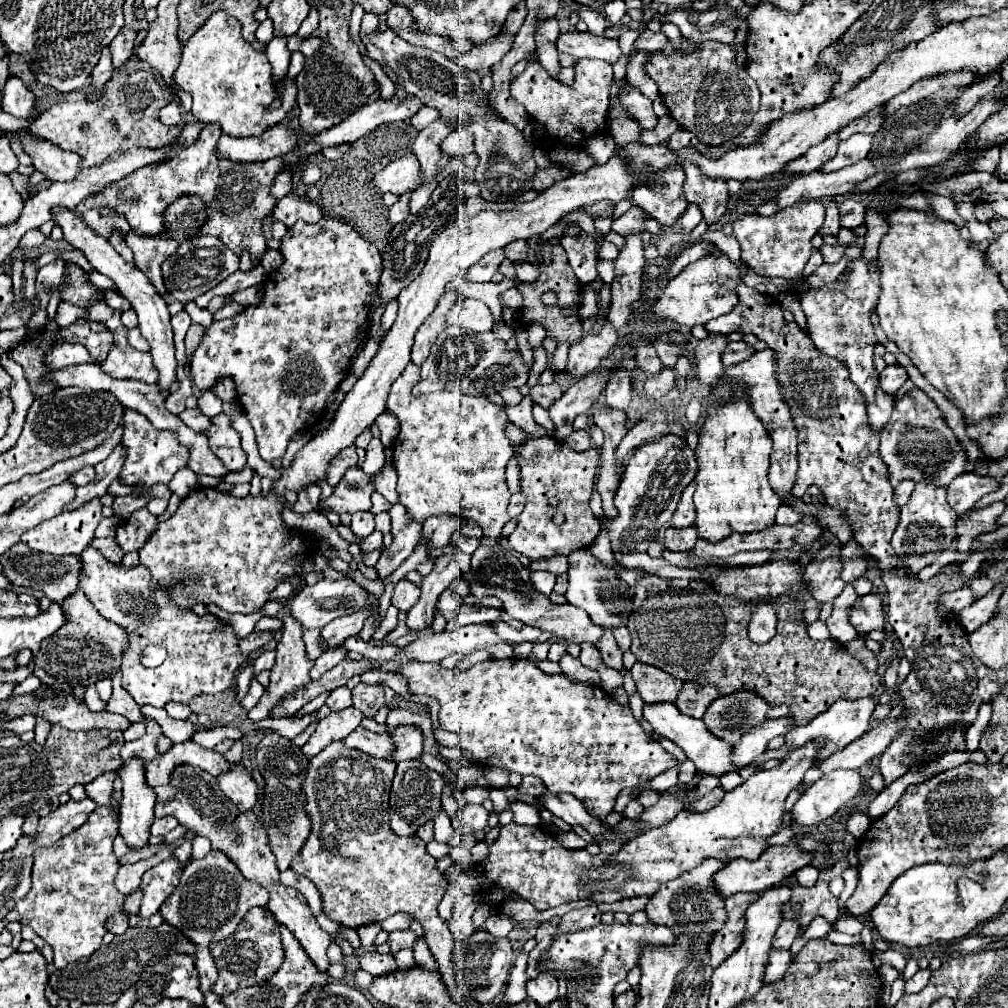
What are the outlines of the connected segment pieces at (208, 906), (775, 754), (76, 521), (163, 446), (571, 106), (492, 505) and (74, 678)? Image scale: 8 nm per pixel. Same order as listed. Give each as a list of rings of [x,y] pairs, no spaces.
[[[210,852],[200,860],[192,860],[184,868],[180,884],[160,906],[160,914],[168,924],[180,928],[196,944],[194,956],[196,956],[196,968],[200,972],[202,992],[208,992],[218,978],[216,964],[210,956],[208,944],[212,940],[222,940],[224,936],[230,936],[250,908],[266,906],[268,900],[270,900],[268,892],[258,884],[252,884],[250,880],[246,880],[240,874],[240,870],[222,852]]]
[[[860,698],[860,700],[850,700],[850,702],[848,702],[848,700],[838,700],[838,702],[834,702],[826,712],[822,712],[820,716],[816,716],[814,720],[810,720],[808,724],[796,726],[794,730],[786,734],[784,737],[784,748],[780,748],[780,750],[766,750],[762,756],[758,756],[758,758],[752,762],[752,766],[754,766],[754,768],[760,768],[768,758],[786,758],[786,756],[794,750],[794,746],[806,746],[806,744],[812,742],[812,740],[824,738],[824,744],[822,744],[822,748],[820,748],[816,760],[814,760],[814,766],[818,766],[824,758],[828,758],[830,754],[834,754],[834,752],[838,752],[840,748],[848,746],[852,740],[858,740],[858,738],[868,730],[868,722],[870,722],[870,714],[872,714],[874,706],[876,706],[876,702],[874,702],[872,698]]]
[[[92,498],[90,502],[82,504],[76,510],[70,512],[62,512],[60,516],[52,518],[52,520],[44,520],[44,524],[38,524],[36,528],[24,532],[22,542],[38,552],[46,552],[46,554],[54,554],[54,556],[64,556],[64,554],[82,554],[84,548],[90,546],[90,542],[94,540],[94,532],[98,528],[102,520],[102,504],[100,498]]]
[[[126,410],[124,422],[126,422],[126,432],[122,436],[122,442],[128,448],[128,458],[120,472],[120,480],[124,484],[128,486],[138,486],[138,484],[152,486],[158,482],[168,484],[180,468],[188,465],[188,448],[180,446],[172,432],[152,428],[152,424],[148,424],[148,420],[144,420],[144,416],[140,416],[134,410]]]
[[[536,60],[510,82],[510,94],[516,102],[522,102],[526,112],[536,124],[544,126],[546,134],[560,140],[562,144],[578,144],[586,136],[596,134],[604,128],[608,116],[608,94],[612,84],[612,66],[602,60],[580,60],[576,64],[576,78],[572,86],[564,86],[550,78]]]
[[[410,364],[400,378],[392,384],[386,410],[400,420],[400,434],[394,444],[394,468],[398,472],[398,502],[406,508],[410,520],[424,522],[428,516],[460,516],[474,520],[484,536],[500,536],[502,526],[510,520],[506,506],[510,500],[510,490],[506,486],[506,464],[512,458],[512,444],[504,434],[508,422],[500,406],[492,404],[488,398],[468,396],[462,392],[426,394],[412,396],[410,390],[418,382],[418,366]]]
[[[80,590],[74,592],[74,596],[68,596],[62,608],[68,612],[68,624],[64,624],[56,636],[44,640],[40,652],[36,654],[36,666],[46,670],[56,684],[66,684],[70,688],[88,688],[96,680],[112,678],[120,668],[124,650],[128,650],[128,632],[122,626],[102,618]]]

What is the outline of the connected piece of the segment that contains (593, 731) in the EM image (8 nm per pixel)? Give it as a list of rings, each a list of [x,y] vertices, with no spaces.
[[[490,658],[490,660],[484,660],[484,662],[478,662],[474,664],[470,670],[466,672],[458,672],[458,670],[448,670],[448,668],[442,668],[438,662],[420,662],[420,660],[410,660],[406,664],[400,666],[398,670],[400,676],[404,676],[408,680],[408,694],[426,694],[426,696],[432,696],[438,700],[440,704],[440,726],[448,732],[454,732],[460,736],[460,746],[464,750],[468,750],[474,758],[476,764],[484,764],[484,766],[498,766],[498,768],[506,768],[508,772],[516,772],[520,776],[538,776],[546,788],[554,794],[560,794],[560,792],[568,792],[568,794],[574,794],[576,798],[580,798],[580,802],[588,808],[588,812],[600,820],[604,820],[612,810],[614,810],[614,802],[616,802],[616,796],[624,790],[624,788],[636,788],[638,784],[648,780],[648,778],[654,778],[658,772],[664,772],[672,766],[678,764],[678,760],[668,754],[658,742],[652,742],[648,738],[648,734],[644,732],[644,728],[634,720],[632,712],[630,712],[630,706],[622,706],[618,704],[608,692],[604,692],[602,688],[594,686],[594,684],[588,684],[588,682],[574,682],[574,680],[568,680],[564,674],[546,674],[542,672],[534,662],[528,662],[528,660],[518,660],[518,658],[512,658],[512,660],[496,660],[496,658]]]

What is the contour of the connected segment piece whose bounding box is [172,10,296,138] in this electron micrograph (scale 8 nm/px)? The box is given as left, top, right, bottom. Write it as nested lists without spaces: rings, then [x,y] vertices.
[[[218,10],[214,12],[182,46],[182,58],[180,66],[174,72],[174,82],[180,90],[192,94],[194,98],[194,116],[198,122],[204,124],[218,124],[224,134],[228,136],[260,136],[270,126],[276,126],[280,120],[284,120],[296,106],[296,84],[288,78],[282,94],[282,106],[276,110],[268,110],[270,102],[278,96],[272,84],[272,72],[270,72],[270,62],[264,56],[264,52],[254,50],[240,34],[240,22],[232,18],[230,14]]]

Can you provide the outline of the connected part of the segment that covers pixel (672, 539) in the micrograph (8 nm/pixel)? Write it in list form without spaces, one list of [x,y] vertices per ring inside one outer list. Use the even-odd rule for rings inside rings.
[[[688,526],[688,528],[668,528],[666,530],[666,548],[672,552],[686,552],[692,550],[692,544],[696,544],[698,532],[696,526]]]

